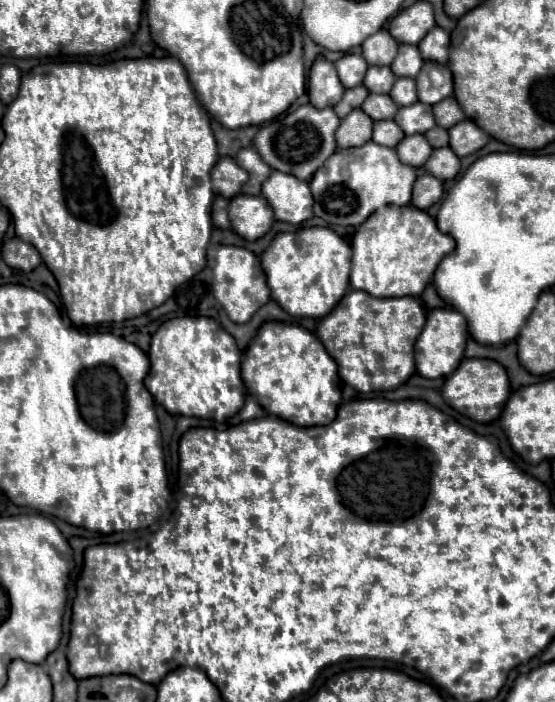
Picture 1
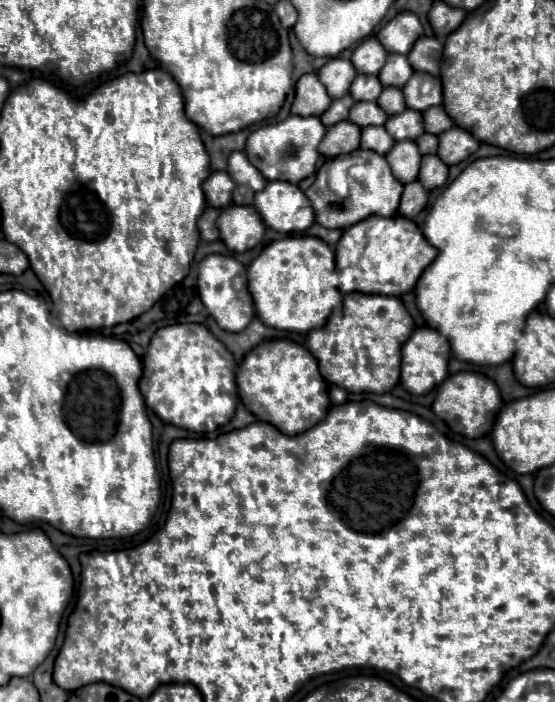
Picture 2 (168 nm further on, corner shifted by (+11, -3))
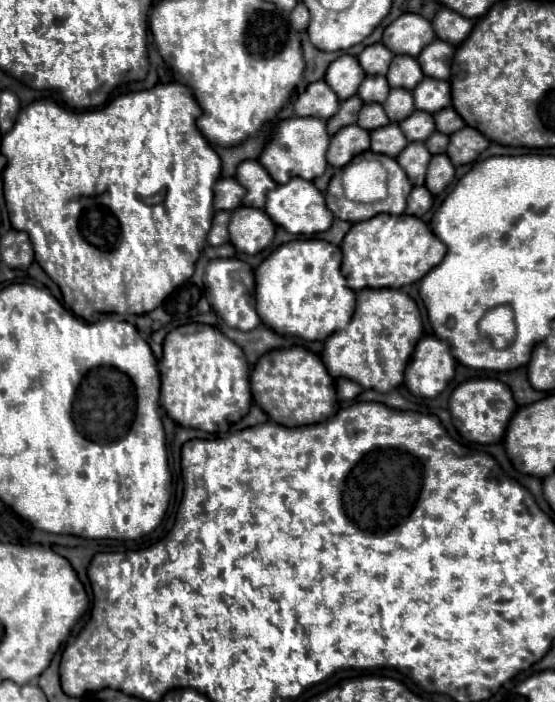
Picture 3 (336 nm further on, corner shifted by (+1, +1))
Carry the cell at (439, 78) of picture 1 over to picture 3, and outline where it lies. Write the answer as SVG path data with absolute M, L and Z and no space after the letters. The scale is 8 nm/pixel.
M425 76L415 88L413 88L415 108L423 112L439 112L447 106L451 106L451 84L447 80L435 80Z

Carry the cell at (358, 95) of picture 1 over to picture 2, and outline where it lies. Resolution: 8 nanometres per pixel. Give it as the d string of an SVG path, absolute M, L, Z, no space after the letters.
M349 94L343 96L341 100L333 100L333 104L329 106L329 110L321 116L323 126L333 126L333 124L345 120L347 114L349 114L349 108L351 108L353 104L355 104L355 102L353 102L353 98L351 98Z

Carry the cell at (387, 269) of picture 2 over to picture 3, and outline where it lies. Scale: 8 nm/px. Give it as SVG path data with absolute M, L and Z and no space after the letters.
M379 214L351 226L341 244L341 272L351 290L361 288L403 288L419 282L447 254L447 246L417 216Z

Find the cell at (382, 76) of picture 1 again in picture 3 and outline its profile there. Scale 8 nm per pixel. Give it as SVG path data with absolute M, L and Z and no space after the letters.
M365 76L363 84L359 86L359 96L363 102L379 102L383 104L391 86L387 84L385 76Z

